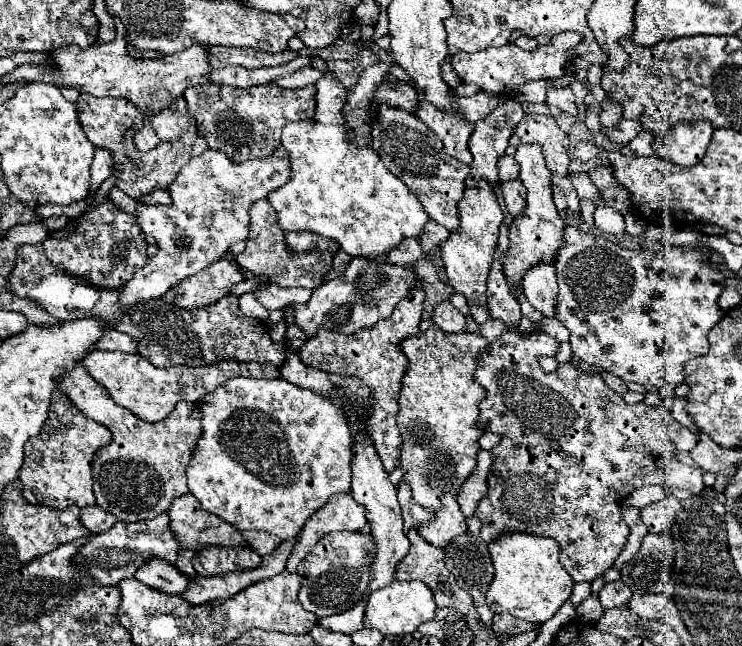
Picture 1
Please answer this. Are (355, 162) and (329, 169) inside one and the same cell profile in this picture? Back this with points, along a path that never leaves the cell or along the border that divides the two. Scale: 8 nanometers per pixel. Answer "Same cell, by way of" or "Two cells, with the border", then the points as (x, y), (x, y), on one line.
Same cell, by way of (342, 168)

